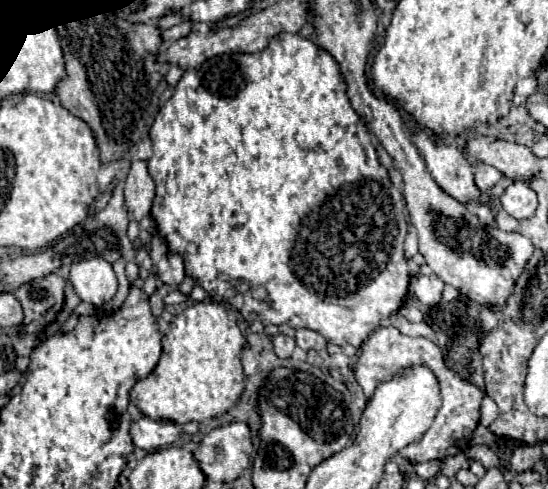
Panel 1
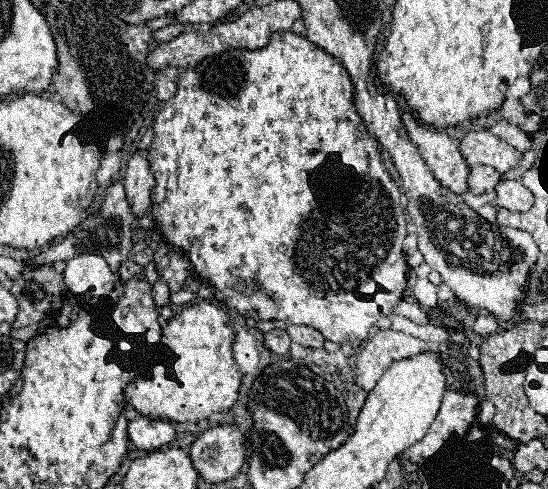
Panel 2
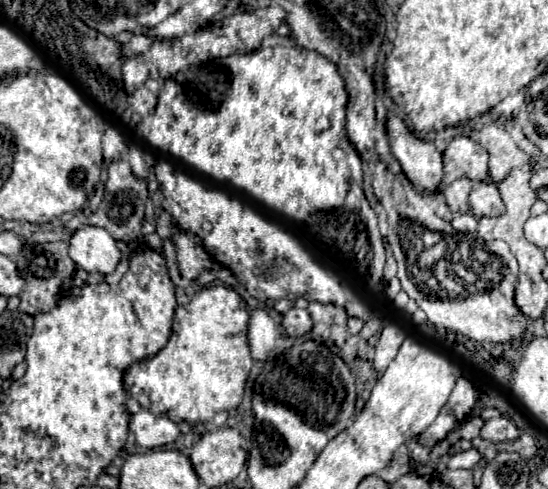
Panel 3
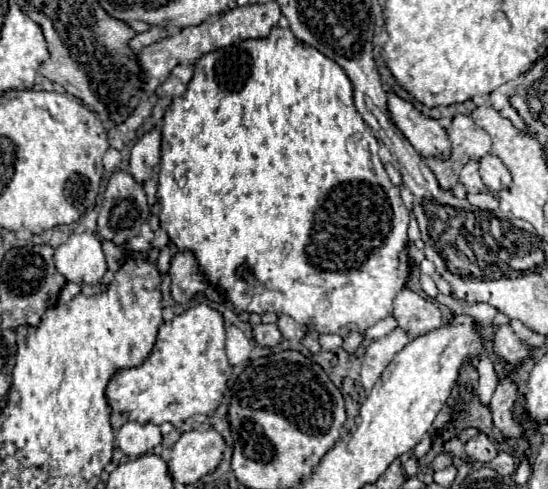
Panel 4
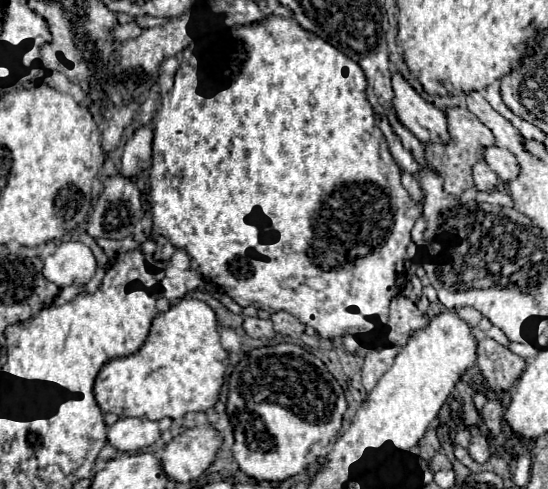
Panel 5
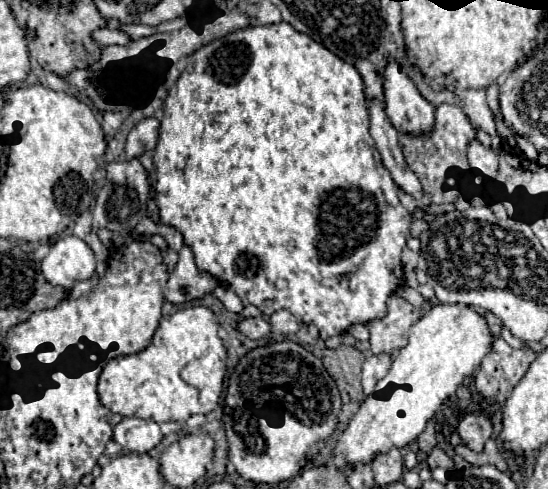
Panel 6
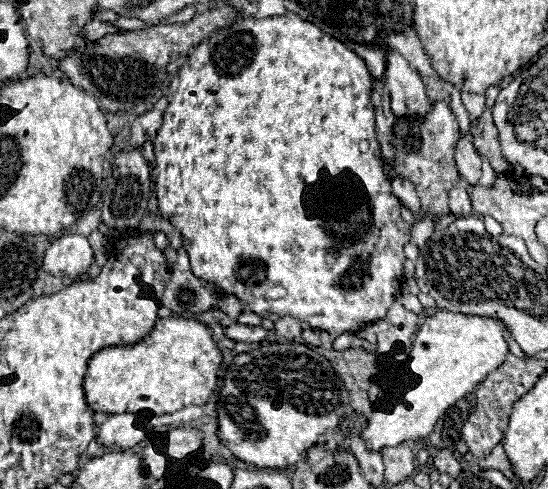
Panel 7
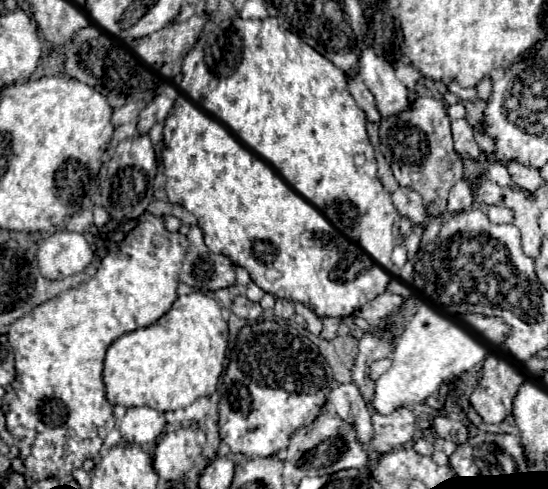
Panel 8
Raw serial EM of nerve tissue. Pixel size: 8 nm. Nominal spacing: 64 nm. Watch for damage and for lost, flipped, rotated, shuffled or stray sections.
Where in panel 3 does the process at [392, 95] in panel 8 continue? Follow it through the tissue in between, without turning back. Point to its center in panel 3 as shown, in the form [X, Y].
[420, 161]

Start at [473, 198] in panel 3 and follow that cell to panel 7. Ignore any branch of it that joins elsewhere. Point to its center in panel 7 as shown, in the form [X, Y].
[469, 163]

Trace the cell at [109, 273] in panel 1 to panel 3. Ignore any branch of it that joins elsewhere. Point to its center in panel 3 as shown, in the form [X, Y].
[94, 250]

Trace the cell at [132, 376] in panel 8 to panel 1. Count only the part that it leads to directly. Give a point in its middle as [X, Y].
[200, 376]

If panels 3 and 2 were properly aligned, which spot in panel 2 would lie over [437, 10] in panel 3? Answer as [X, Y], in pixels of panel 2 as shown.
[432, 1]

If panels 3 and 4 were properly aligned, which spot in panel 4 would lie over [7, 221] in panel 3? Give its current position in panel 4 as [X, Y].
[4, 232]

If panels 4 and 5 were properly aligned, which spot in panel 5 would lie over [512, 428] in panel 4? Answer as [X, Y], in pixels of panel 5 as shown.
[510, 434]

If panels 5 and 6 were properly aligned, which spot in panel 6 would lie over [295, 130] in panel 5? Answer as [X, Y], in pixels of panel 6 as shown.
[294, 131]

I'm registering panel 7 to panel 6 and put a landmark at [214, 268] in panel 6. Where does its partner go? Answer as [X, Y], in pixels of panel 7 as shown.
[212, 278]

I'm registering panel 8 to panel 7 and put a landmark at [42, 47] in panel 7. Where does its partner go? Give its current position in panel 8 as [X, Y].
[57, 52]

